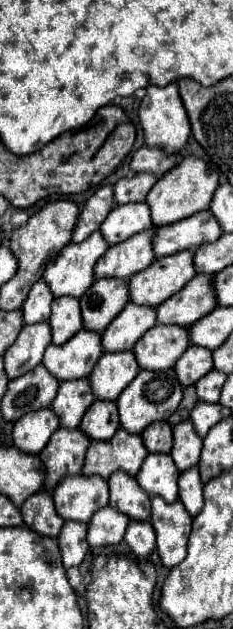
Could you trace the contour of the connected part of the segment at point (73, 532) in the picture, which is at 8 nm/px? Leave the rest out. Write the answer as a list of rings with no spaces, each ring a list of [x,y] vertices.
[[[65,521],[63,529],[57,537],[65,569],[69,569],[73,565],[79,565],[83,561],[85,553],[89,551],[89,543],[87,543],[85,535],[87,535],[87,525],[85,523]]]

